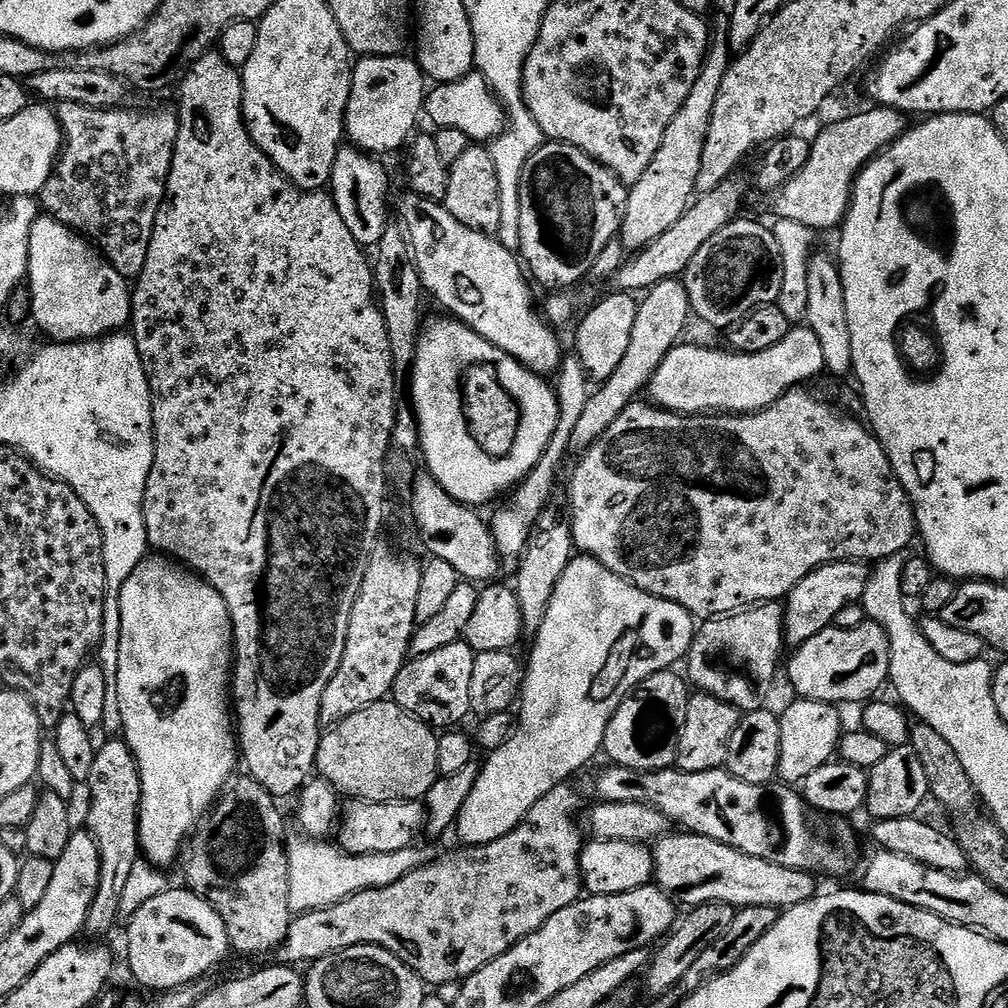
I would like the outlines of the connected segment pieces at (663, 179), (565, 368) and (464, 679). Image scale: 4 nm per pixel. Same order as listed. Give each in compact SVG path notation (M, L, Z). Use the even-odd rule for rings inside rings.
M713 35L698 82L694 82L694 90L690 90L686 102L682 102L682 110L674 114L674 122L670 122L666 138L662 138L662 146L658 146L658 154L654 154L654 162L646 166L646 174L642 174L642 178L628 188L626 214L618 238L629 253L635 254L641 248L647 248L654 238L662 238L662 234L666 234L678 218L688 213L697 195L698 169L702 166L702 146L706 146L706 134L710 131L710 114L714 114L714 102L718 99L722 78L733 59L727 35Z
M574 354L565 355L560 363L560 371L554 377L554 391L558 402L558 422L542 458L530 470L530 474L511 493L508 505L497 514L491 517L490 527L492 537L496 543L496 553L501 561L519 561L528 548L528 539L532 537L532 530L540 519L544 509L549 507L552 491L556 488L556 479L560 476L560 467L564 464L564 459L570 456L570 434L574 434L574 425L578 422L578 417L582 415L582 410L586 410L586 402L590 395L590 381L582 362Z
M462 638L434 654L409 659L398 674L390 696L402 710L436 730L452 730L473 711L470 698L470 678L474 674L477 653Z

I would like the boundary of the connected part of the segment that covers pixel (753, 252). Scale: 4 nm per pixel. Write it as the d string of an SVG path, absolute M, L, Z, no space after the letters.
M737 218L728 224L698 254L694 257L694 262L684 271L682 283L688 292L688 303L691 311L696 312L708 324L713 324L716 328L731 329L732 325L739 324L746 319L756 308L761 308L767 304L775 304L780 299L782 290L782 254L776 241L775 231L764 224L759 224L756 220L744 220Z

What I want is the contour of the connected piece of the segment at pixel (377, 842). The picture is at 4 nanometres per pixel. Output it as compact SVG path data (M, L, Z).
M401 800L399 804L352 802L349 805L345 812L343 809L338 824L339 847L349 856L394 854L398 850L406 850L417 843L416 835L426 828L426 808L418 800Z

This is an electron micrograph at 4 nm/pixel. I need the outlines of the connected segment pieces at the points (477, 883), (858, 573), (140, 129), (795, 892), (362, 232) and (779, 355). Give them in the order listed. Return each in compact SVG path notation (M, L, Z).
M559 784L546 798L534 802L530 814L510 834L498 842L477 848L461 847L441 860L425 863L385 888L362 890L329 908L305 912L293 919L284 944L278 949L281 961L292 966L307 965L335 952L350 950L354 946L378 946L390 950L408 968L413 968L425 985L453 984L470 979L477 970L494 962L522 938L546 926L546 918L554 918L558 910L566 910L581 899L580 851L585 837L580 837L576 825L576 811L580 800L568 784Z
M839 560L833 564L824 564L798 586L786 597L784 604L784 639L789 645L799 646L810 642L814 634L822 634L822 630L833 627L836 616L846 610L846 606L861 603L864 599L864 591L870 575L867 563L858 560Z
M74 102L57 104L54 111L64 132L64 146L46 186L40 192L39 203L47 215L80 233L125 280L135 281L142 274L142 266L146 266L146 250L150 250L154 222L168 185L174 142L180 125L177 113L168 108L131 112L128 106L94 110Z
M668 834L655 841L654 884L677 905L729 904L737 910L754 906L787 910L817 895L813 875L805 869L778 866L772 860L742 854L722 842L714 842L714 838L674 835Z
M355 146L341 147L338 158L334 158L330 195L342 214L350 234L362 246L379 245L382 234L390 226L388 220L388 172L379 164L375 155L369 155Z
M793 326L786 338L778 346L770 346L770 350L751 354L723 351L699 348L687 342L670 349L646 389L647 395L652 395L651 403L665 412L678 412L682 416L751 414L769 408L778 398L807 385L804 384L807 380L824 372L822 346L814 330L807 326Z

